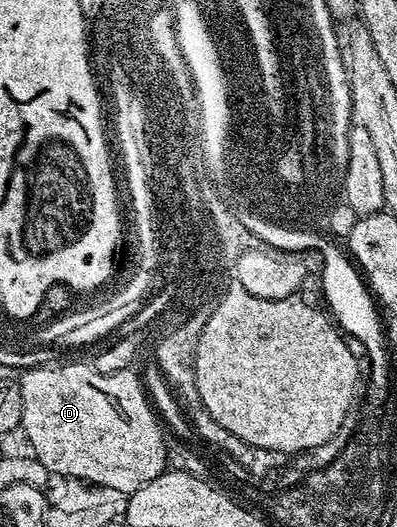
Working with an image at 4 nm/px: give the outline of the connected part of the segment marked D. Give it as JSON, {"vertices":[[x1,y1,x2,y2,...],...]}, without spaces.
{"vertices":[[53,363,43,365,41,368,27,368,20,377,22,387,22,398,24,399,24,411,22,412,21,432,26,432,26,437,30,440,33,456,47,471,47,474,59,477,79,477,80,480,91,485,107,485,116,491,127,495,134,493,140,486,148,484,152,479,156,479,162,473,167,472,167,446,168,437,162,434,162,425,158,422,158,417,154,414,154,409,150,406,150,401,146,398,146,389,142,386,140,378,134,374,133,368,125,369,119,373,102,373,95,369,93,364,86,365,60,365]]}

